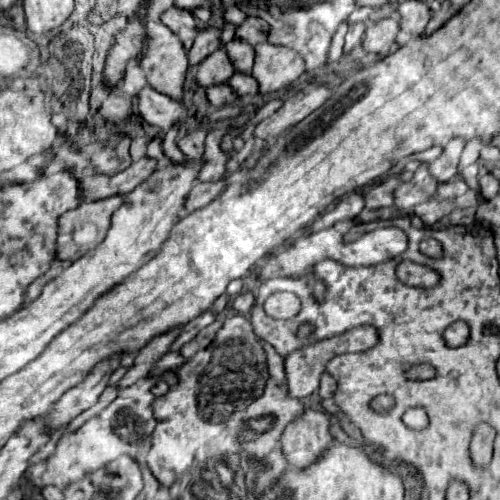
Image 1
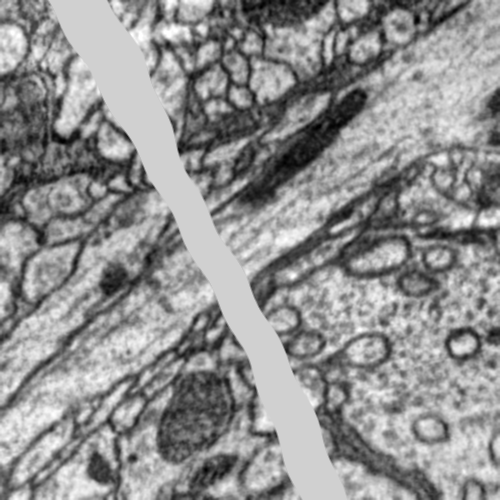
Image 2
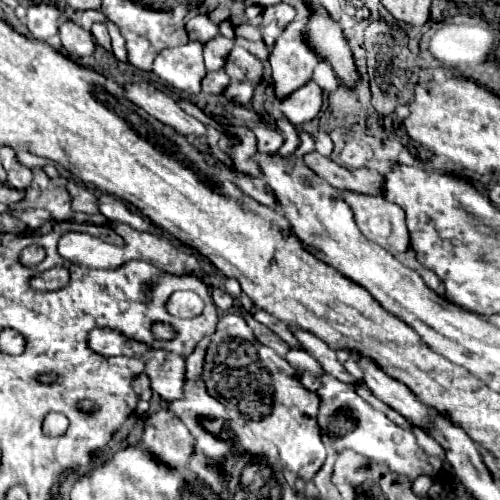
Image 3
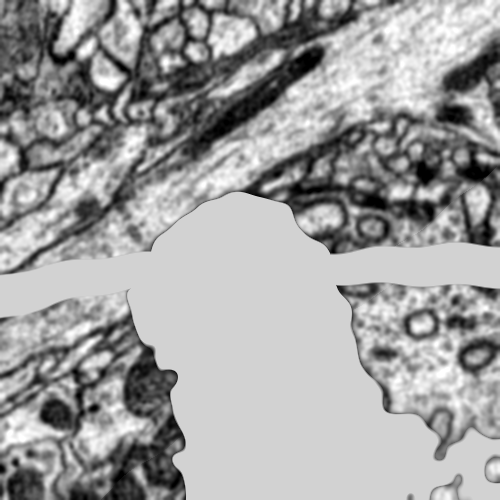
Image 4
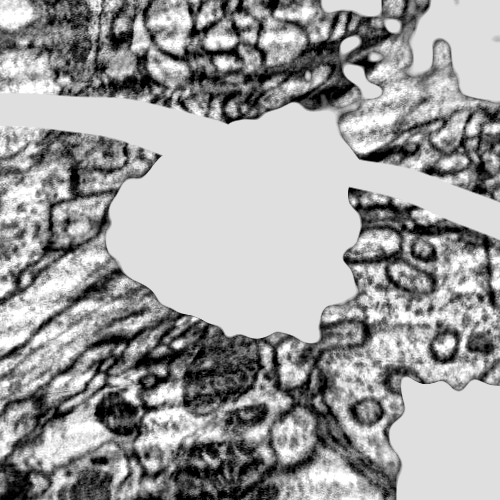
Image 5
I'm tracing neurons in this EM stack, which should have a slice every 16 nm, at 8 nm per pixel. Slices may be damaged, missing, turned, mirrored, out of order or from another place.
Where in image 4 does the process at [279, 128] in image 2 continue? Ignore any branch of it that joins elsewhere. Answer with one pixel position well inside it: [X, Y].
[249, 72]

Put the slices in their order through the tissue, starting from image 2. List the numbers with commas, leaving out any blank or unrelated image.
2, 4, 3, 1, 5

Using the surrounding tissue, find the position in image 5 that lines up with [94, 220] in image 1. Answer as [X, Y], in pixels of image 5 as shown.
[87, 214]

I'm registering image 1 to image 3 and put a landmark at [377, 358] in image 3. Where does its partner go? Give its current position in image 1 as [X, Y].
[91, 365]

